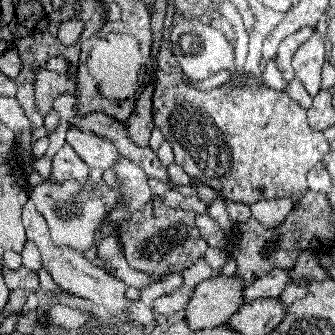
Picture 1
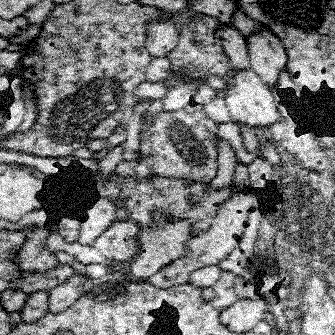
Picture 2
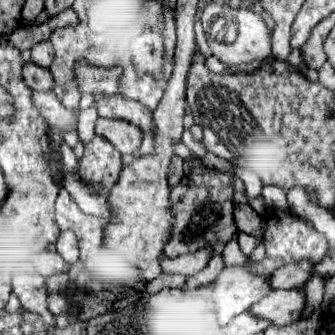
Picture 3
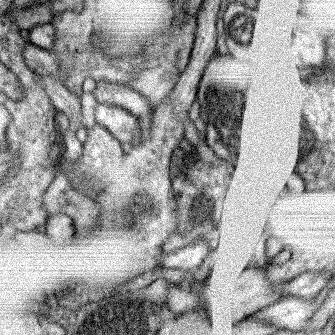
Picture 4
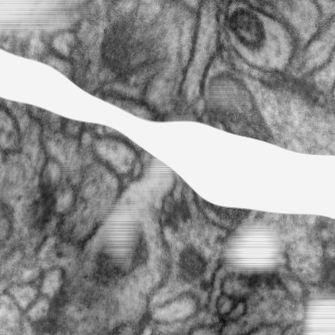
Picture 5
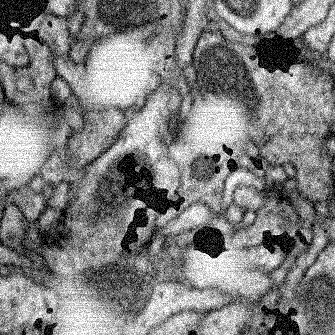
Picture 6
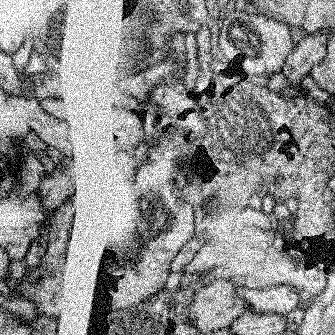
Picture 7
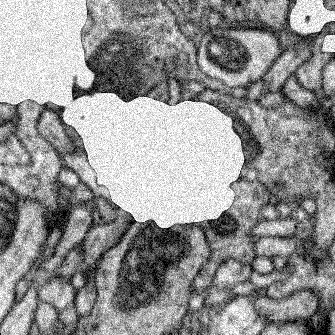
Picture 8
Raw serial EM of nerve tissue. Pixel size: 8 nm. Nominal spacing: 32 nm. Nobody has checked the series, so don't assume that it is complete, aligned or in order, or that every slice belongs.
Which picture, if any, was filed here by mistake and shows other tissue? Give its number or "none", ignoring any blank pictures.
none

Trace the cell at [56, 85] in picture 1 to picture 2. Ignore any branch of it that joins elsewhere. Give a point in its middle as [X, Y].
[35, 256]

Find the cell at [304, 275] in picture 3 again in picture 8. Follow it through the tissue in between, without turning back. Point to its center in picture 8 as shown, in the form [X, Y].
[300, 309]

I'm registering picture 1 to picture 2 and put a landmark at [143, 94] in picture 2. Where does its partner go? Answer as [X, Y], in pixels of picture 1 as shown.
[214, 197]

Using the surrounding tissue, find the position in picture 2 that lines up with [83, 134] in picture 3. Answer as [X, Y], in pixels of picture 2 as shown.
[95, 259]

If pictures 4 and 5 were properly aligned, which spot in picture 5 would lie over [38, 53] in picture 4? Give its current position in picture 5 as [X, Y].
[55, 59]

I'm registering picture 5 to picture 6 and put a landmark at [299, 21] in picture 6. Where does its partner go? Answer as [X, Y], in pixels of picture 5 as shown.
[303, 65]

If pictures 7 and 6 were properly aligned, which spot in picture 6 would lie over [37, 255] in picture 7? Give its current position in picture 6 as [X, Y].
[52, 215]

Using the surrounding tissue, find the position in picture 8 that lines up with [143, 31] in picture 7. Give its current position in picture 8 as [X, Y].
[126, 64]

